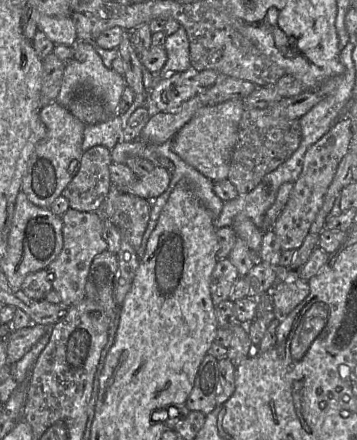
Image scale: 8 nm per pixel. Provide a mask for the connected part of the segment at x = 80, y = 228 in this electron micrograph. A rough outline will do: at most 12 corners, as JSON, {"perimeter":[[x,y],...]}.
{"perimeter":[[72,208],[63,247],[46,268],[61,303],[85,298],[95,256],[108,247],[104,220]]}

